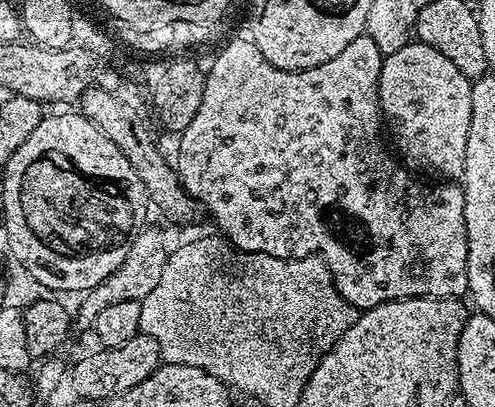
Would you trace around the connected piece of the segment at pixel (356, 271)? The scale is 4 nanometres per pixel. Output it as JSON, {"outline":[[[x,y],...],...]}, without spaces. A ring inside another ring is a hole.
{"outline":[[[363,34],[348,42],[348,46],[344,46],[344,50],[336,54],[336,58],[308,70],[293,72],[272,66],[272,62],[268,62],[268,58],[264,58],[264,54],[256,50],[253,40],[230,40],[219,50],[218,57],[211,62],[210,68],[208,64],[205,69],[206,85],[200,110],[196,110],[196,118],[188,122],[188,126],[176,140],[176,171],[182,187],[201,207],[203,204],[210,211],[211,218],[218,223],[217,231],[233,247],[240,252],[259,252],[285,260],[321,256],[332,274],[336,290],[354,310],[375,308],[389,300],[407,300],[417,296],[429,296],[439,300],[462,298],[468,292],[468,242],[461,183],[438,182],[442,184],[429,188],[428,185],[413,180],[409,172],[411,169],[401,168],[390,157],[389,150],[382,145],[384,117],[378,107],[378,83],[383,59],[380,50],[376,50],[376,42]]]}

